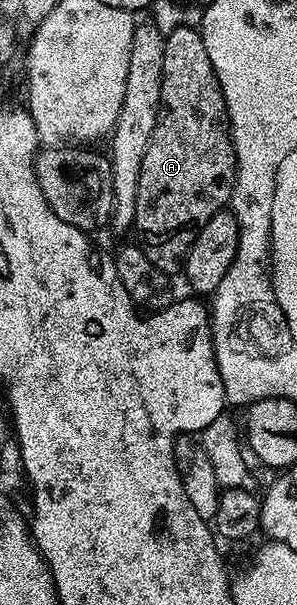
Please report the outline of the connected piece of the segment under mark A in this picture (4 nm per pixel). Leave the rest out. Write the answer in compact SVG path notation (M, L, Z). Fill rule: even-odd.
M181 25L165 35L164 80L160 84L160 112L148 152L140 164L140 188L136 192L136 216L133 229L142 233L141 248L156 264L167 272L183 265L186 253L198 230L219 210L227 209L235 188L238 161L234 155L234 141L230 139L230 123L226 116L226 101L214 75L208 48L204 48L198 26Z

